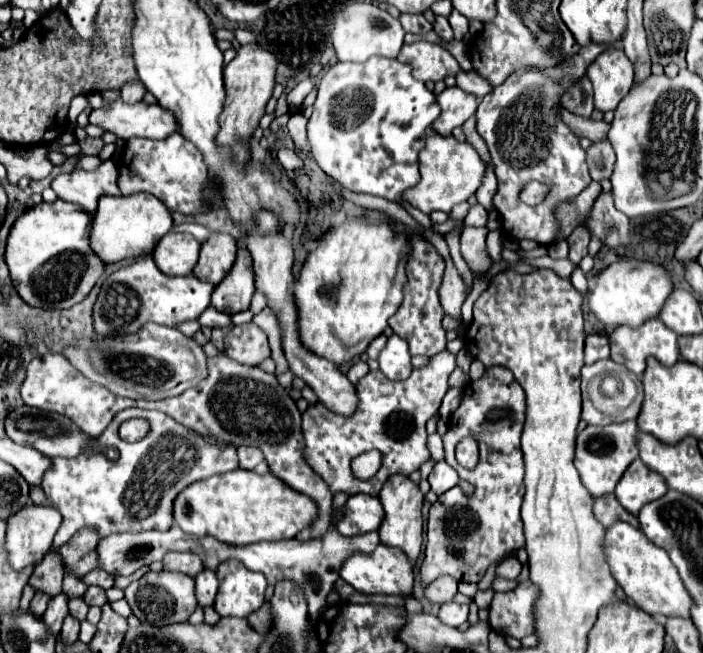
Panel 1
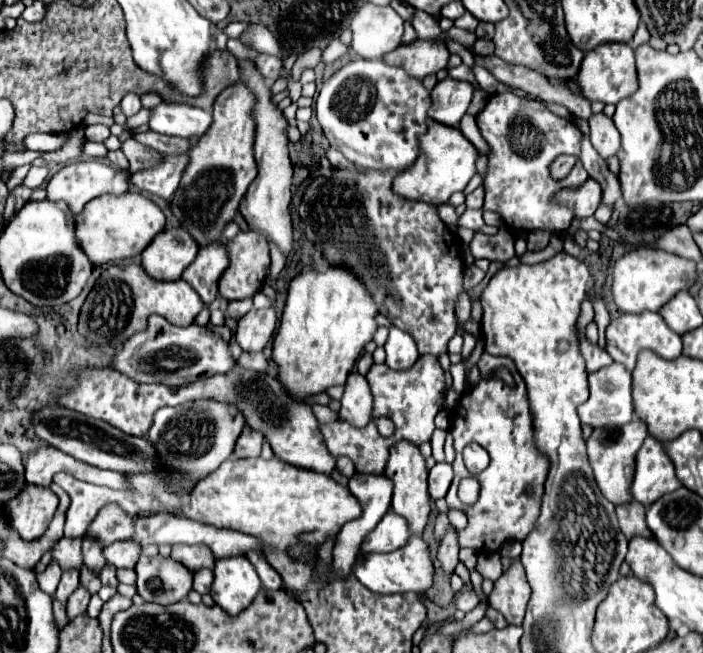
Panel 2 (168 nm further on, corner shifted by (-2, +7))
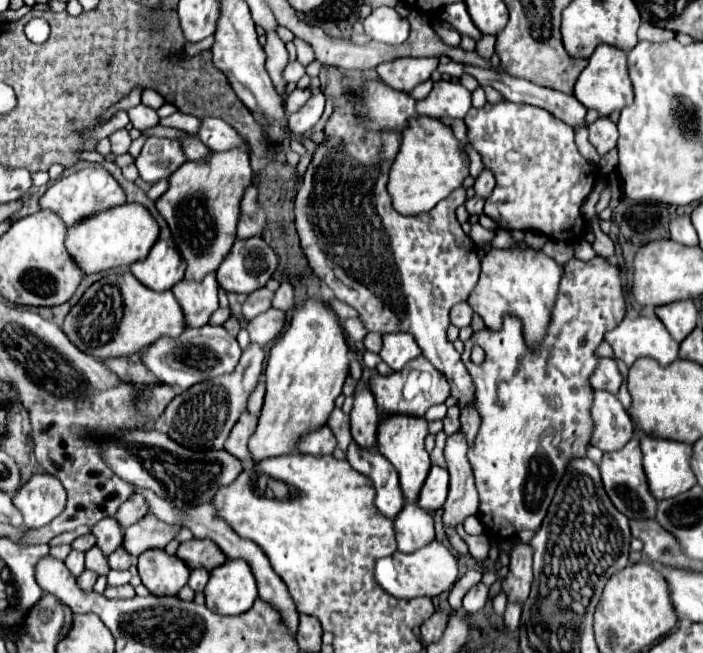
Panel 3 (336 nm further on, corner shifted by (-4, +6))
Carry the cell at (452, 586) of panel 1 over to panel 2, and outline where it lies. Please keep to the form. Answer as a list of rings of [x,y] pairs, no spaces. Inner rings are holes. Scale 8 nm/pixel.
[[[450,526],[446,530],[446,534],[440,540],[440,550],[438,550],[438,560],[442,562],[442,568],[448,572],[454,572],[456,564],[458,564],[458,552],[460,552],[460,544],[458,544],[458,536],[456,536],[456,528]]]

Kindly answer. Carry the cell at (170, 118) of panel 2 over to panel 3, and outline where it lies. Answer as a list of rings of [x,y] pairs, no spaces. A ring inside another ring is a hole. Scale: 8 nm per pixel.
[[[202,117],[198,137],[212,151],[228,151],[232,147],[244,147],[244,139],[222,119]]]

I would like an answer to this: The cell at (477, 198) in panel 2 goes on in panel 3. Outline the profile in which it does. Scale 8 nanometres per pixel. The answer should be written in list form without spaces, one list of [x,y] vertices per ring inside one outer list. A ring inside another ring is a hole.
[[[484,169],[480,173],[480,177],[476,179],[476,183],[474,183],[474,191],[476,191],[478,197],[488,199],[490,193],[492,193],[492,189],[494,189],[494,177],[492,177],[492,173],[488,169]]]

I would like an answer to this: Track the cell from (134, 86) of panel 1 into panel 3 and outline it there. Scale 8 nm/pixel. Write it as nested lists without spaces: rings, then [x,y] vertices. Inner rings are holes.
[[[142,103],[138,107],[134,107],[134,109],[130,109],[128,117],[130,117],[130,123],[134,125],[134,129],[138,129],[138,131],[154,127],[160,121],[158,115],[156,115],[156,111],[150,109],[150,107],[146,107],[146,105],[142,105]]]

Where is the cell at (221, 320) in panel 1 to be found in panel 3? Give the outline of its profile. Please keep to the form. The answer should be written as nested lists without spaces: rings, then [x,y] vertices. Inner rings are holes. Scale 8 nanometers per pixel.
[[[266,287],[264,289],[258,289],[256,293],[248,295],[248,299],[244,301],[242,305],[242,315],[250,321],[252,317],[264,313],[266,309],[270,309],[270,299],[272,299],[272,291],[268,291]]]

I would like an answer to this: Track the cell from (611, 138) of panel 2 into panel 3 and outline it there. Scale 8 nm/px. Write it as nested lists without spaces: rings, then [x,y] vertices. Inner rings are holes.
[[[600,117],[592,125],[588,125],[590,143],[596,147],[598,155],[606,155],[610,149],[616,147],[618,141],[618,129],[616,123],[612,123],[608,117]]]

